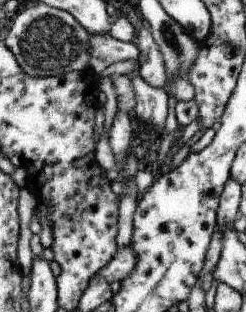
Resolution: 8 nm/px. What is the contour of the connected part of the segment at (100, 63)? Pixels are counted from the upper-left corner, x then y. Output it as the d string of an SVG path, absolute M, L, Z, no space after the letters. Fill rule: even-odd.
M108 33L91 34L91 67L103 76L105 72L120 61L131 61L141 57L141 49L137 42L127 43Z

